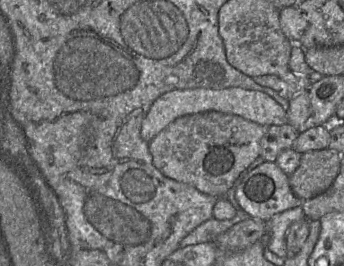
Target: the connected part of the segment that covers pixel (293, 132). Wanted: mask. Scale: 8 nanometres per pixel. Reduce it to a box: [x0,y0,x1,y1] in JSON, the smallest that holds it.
[260,123,299,162]

